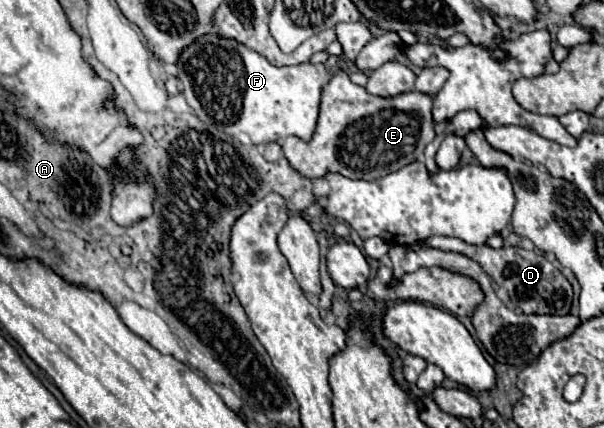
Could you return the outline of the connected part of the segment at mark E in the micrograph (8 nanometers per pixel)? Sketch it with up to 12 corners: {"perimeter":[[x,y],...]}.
{"perimeter":[[337,70],[313,138],[305,178],[375,180],[423,158],[431,94],[379,98]]}

